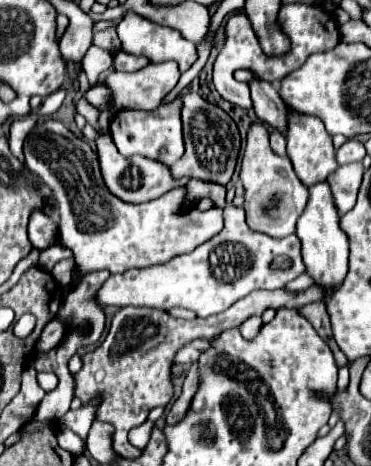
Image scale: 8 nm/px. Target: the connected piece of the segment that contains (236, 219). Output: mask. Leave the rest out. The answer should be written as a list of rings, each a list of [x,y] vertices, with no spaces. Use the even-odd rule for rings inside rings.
[[[233,204],[225,206],[225,226],[223,230],[197,246],[189,254],[175,256],[173,260],[149,266],[149,268],[131,268],[129,272],[111,274],[107,282],[97,290],[97,304],[105,306],[147,306],[171,310],[175,306],[193,310],[199,318],[207,318],[211,314],[219,314],[235,304],[235,300],[247,296],[257,288],[277,290],[295,280],[305,272],[305,264],[301,260],[301,242],[295,234],[287,238],[271,238],[259,232],[253,232],[245,222],[245,210]],[[275,256],[289,256],[293,266],[287,272],[273,272],[269,268]]]

